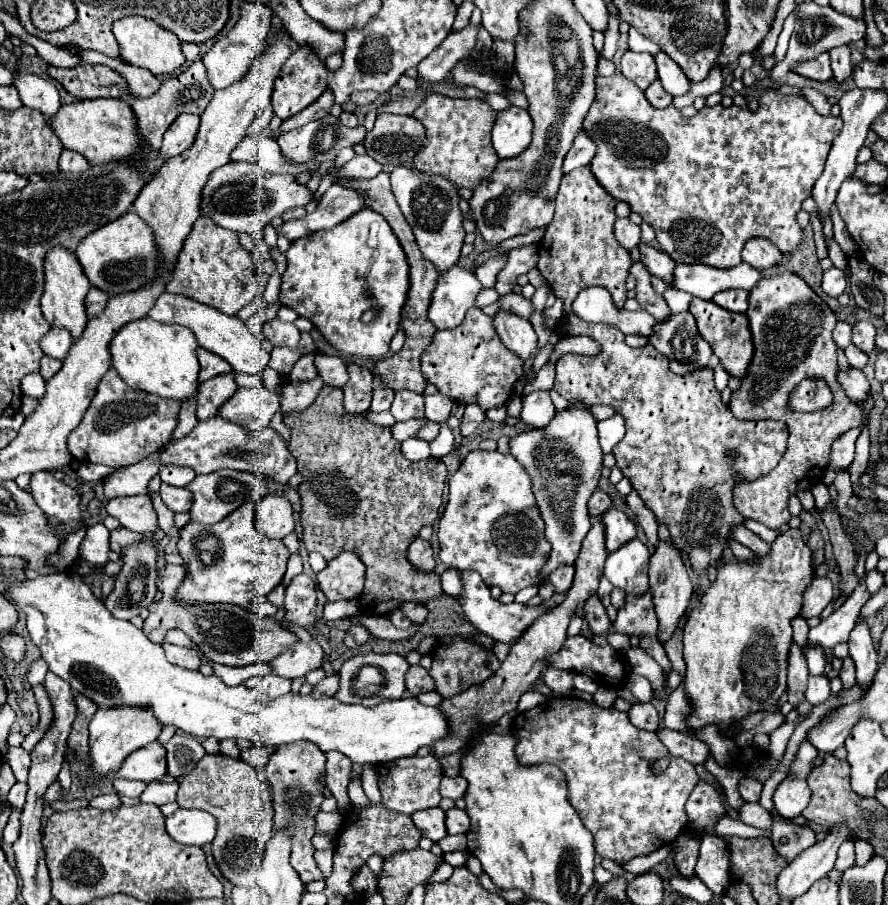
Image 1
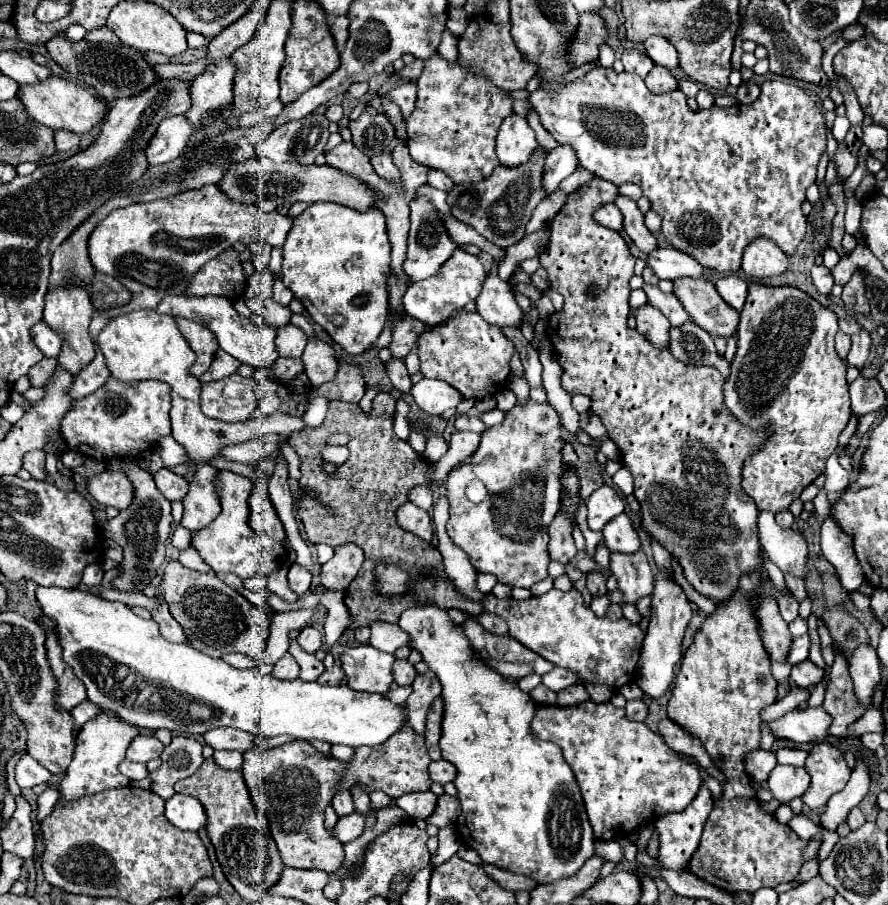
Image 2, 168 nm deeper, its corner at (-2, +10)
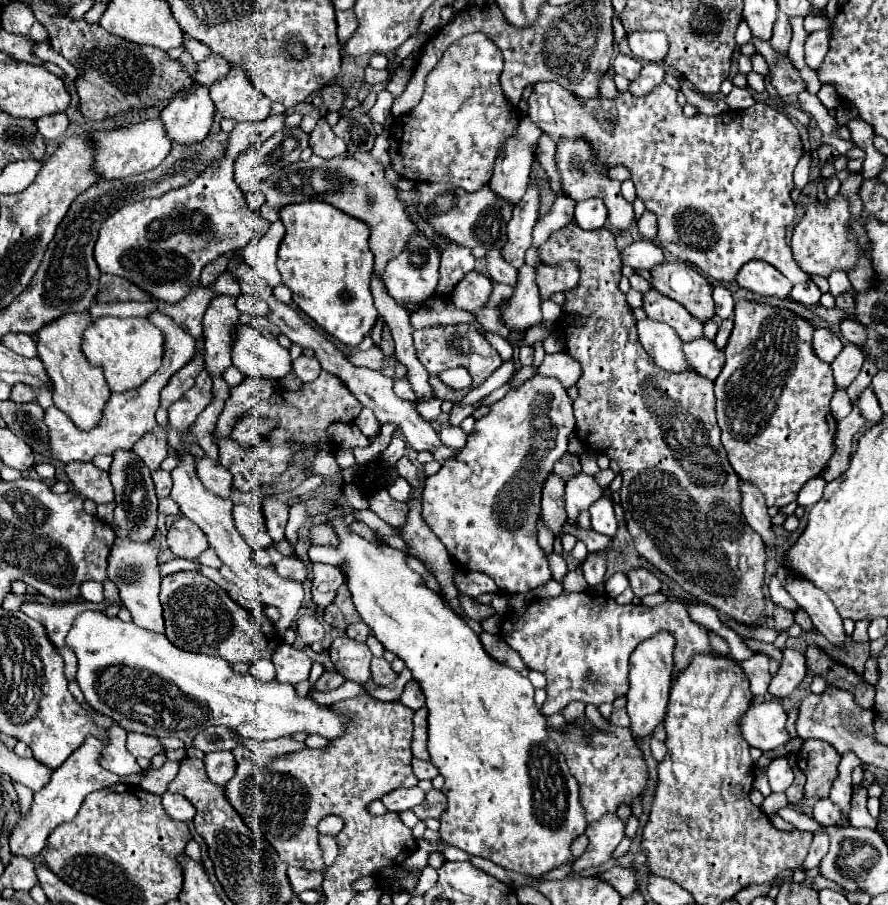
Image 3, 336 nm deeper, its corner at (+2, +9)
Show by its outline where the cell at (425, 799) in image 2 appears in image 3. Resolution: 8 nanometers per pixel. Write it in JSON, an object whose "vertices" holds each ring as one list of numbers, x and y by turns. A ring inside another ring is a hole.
{"vertices":[[408,787,408,789,396,789,396,791,392,791,392,793,388,793,388,795,384,795,380,801,384,803,384,807,388,809,388,811,394,811,394,813,398,813,398,811,406,811,406,809,414,809,416,805,420,805,422,801,426,799,426,793,420,789,420,787]]}

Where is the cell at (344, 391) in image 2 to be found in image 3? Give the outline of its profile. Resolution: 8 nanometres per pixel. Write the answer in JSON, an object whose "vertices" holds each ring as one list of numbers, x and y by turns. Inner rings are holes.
{"vertices":[[322,371,316,381,306,383,300,391,284,391,276,393,270,399,256,405,246,415,262,415,272,417,278,427,270,433,270,437,252,449,244,449,238,443,234,443,230,437,218,439,220,447,220,465,226,467,232,473,232,491,254,491,256,487,270,483,278,479,286,467,294,463,294,449,296,447,316,447,330,443,326,431,332,423,352,423,362,411,362,405,356,397,350,395,348,387,336,379,336,375]]}

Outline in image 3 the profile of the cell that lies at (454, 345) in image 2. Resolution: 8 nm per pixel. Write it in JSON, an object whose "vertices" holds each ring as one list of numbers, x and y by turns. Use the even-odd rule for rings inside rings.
{"vertices":[[458,323,458,325,432,325,432,327,424,327,424,329,416,329,414,331,414,347,416,347,416,355,420,359,420,363,428,369,430,379,428,383,432,383,432,391,436,391,436,397,442,401,452,401,458,403,468,389,462,391,454,391,450,387,446,387,436,375,444,369,452,369,452,367,466,367,470,377,472,377,472,387,482,385,500,365,502,359,498,355,498,351,476,331,474,325,470,323]]}

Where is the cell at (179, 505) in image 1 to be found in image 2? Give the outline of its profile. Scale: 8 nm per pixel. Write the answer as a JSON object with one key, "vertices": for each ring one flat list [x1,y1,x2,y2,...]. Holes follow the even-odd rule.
{"vertices":[[158,470,154,474,154,482,158,486,158,490,162,492,162,496,166,500,184,500,184,496,188,494,188,482,184,480,184,476,172,472,172,470]]}

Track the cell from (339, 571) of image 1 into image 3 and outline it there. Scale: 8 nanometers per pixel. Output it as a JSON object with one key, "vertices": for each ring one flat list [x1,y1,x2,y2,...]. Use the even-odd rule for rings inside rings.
{"vertices":[[314,563,312,573,314,573,314,579,312,579,312,601,320,609,326,609,334,601,334,597,338,593,338,587,344,583,344,577,342,577,338,567,324,565,324,563]]}

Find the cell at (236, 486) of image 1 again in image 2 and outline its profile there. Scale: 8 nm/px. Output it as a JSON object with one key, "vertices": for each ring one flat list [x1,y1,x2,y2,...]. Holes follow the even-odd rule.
{"vertices":[[206,464,196,470,194,480,190,482,190,492,182,500,184,516,180,522,190,532,204,528,220,514,220,496,216,494,218,474,220,470,216,466]]}

